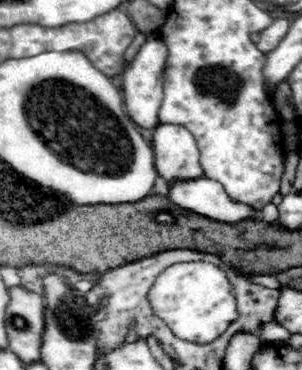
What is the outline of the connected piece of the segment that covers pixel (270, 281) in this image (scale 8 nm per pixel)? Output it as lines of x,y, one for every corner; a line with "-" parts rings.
251,275
248,277
248,280
267,288
282,288
281,284
278,282
274,275

